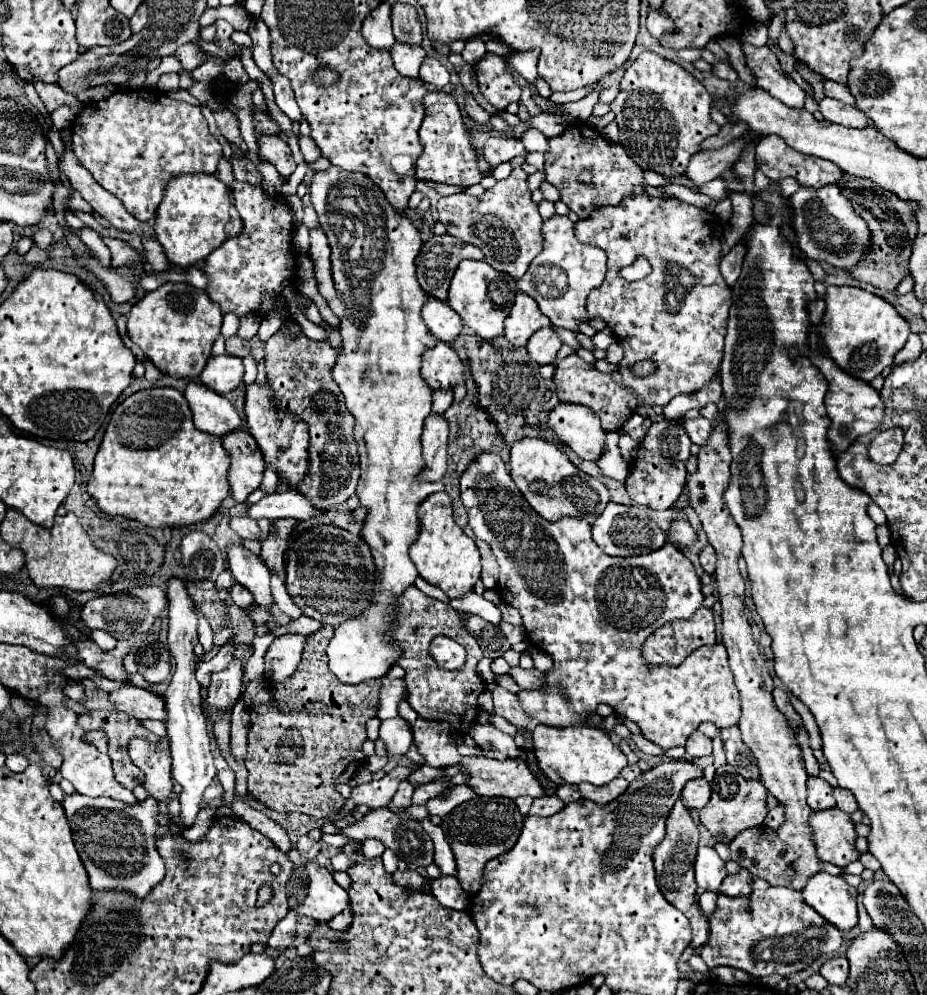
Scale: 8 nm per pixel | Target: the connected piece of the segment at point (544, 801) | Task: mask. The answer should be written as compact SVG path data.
M541 796L541 798L533 800L529 814L533 814L533 816L553 816L563 808L565 808L565 804L557 796Z

